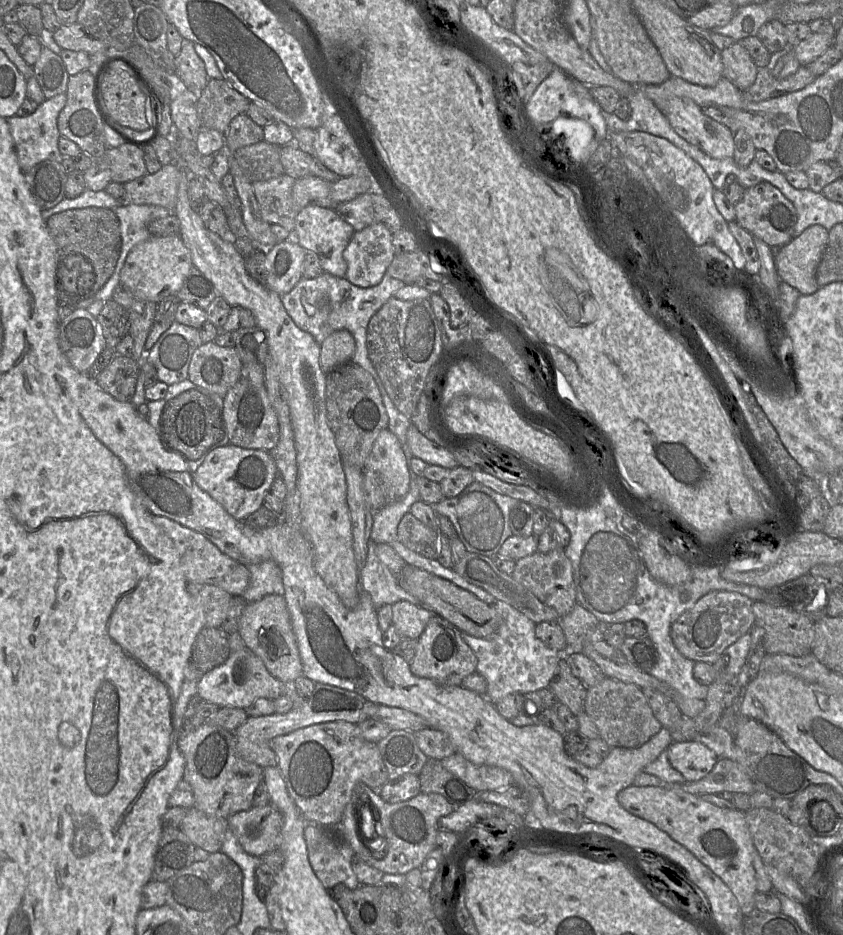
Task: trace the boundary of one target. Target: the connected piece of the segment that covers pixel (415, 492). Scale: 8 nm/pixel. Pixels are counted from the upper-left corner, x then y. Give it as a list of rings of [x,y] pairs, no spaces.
[[[410,469],[410,484],[404,497],[384,508],[375,511],[370,538],[375,543],[389,544],[397,540],[397,527],[403,516],[409,513],[411,506],[421,500],[417,476]]]

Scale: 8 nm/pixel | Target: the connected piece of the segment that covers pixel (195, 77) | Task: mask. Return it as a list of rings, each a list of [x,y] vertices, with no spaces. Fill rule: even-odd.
[[[183,39],[181,51],[175,56],[175,74],[193,94],[199,94],[209,80],[204,62],[197,55],[192,41]]]

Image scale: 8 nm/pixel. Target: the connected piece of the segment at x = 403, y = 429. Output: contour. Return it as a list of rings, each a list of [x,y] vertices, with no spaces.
[[[324,272],[316,278],[302,278],[290,292],[280,296],[294,323],[301,330],[311,334],[318,344],[338,330],[345,329],[353,335],[356,348],[350,361],[368,371],[377,384],[389,419],[387,428],[398,438],[409,467],[409,462],[414,457],[407,444],[407,430],[411,425],[410,418],[399,412],[391,401],[369,359],[366,346],[367,327],[371,317],[404,285],[403,281],[393,278],[387,272],[378,285],[369,288],[355,286],[346,278]]]

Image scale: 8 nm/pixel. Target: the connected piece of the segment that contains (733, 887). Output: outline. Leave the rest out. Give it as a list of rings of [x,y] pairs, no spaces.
[[[631,785],[617,794],[617,800],[631,814],[666,832],[721,878],[737,899],[744,916],[755,909],[757,881],[753,867],[754,843],[745,812],[720,808],[702,800],[698,795],[684,792],[681,788]]]

